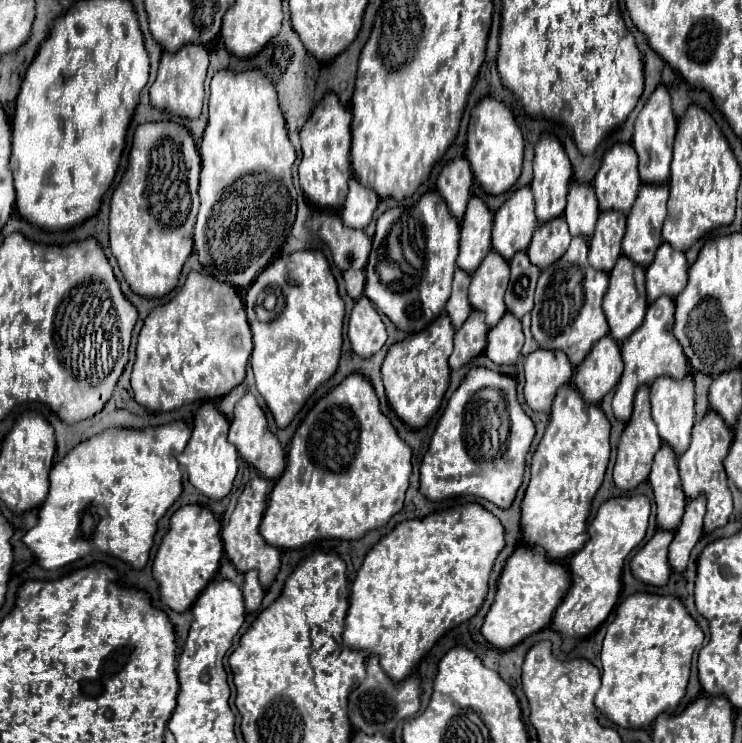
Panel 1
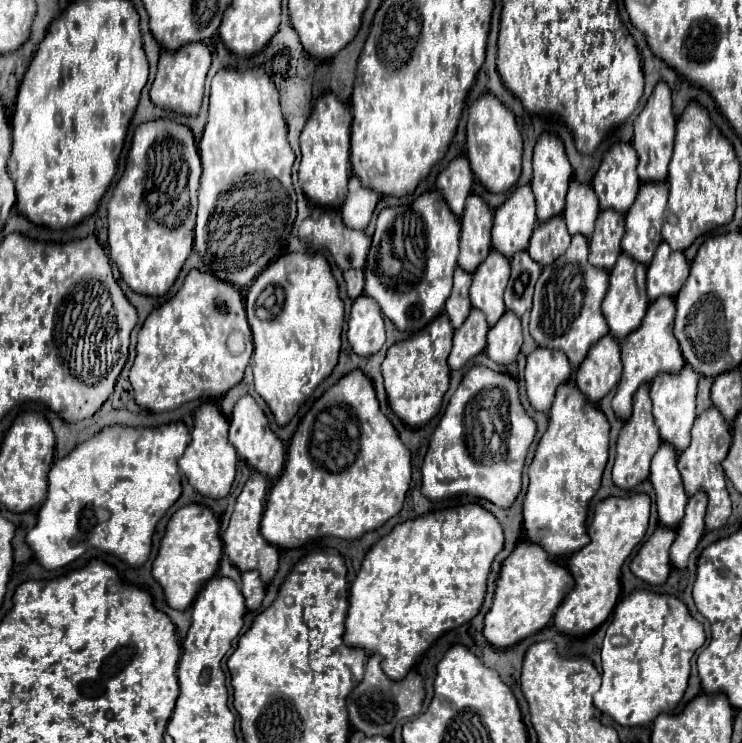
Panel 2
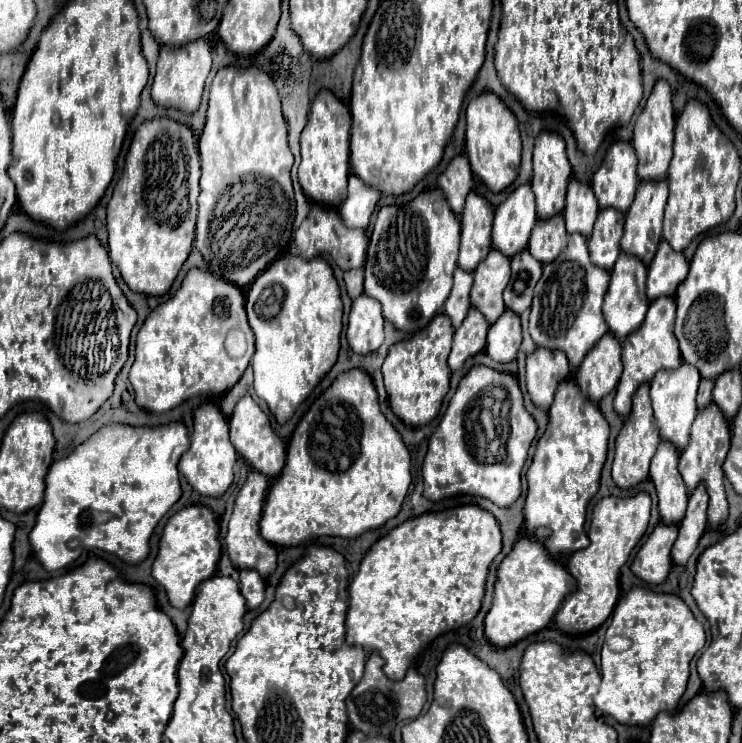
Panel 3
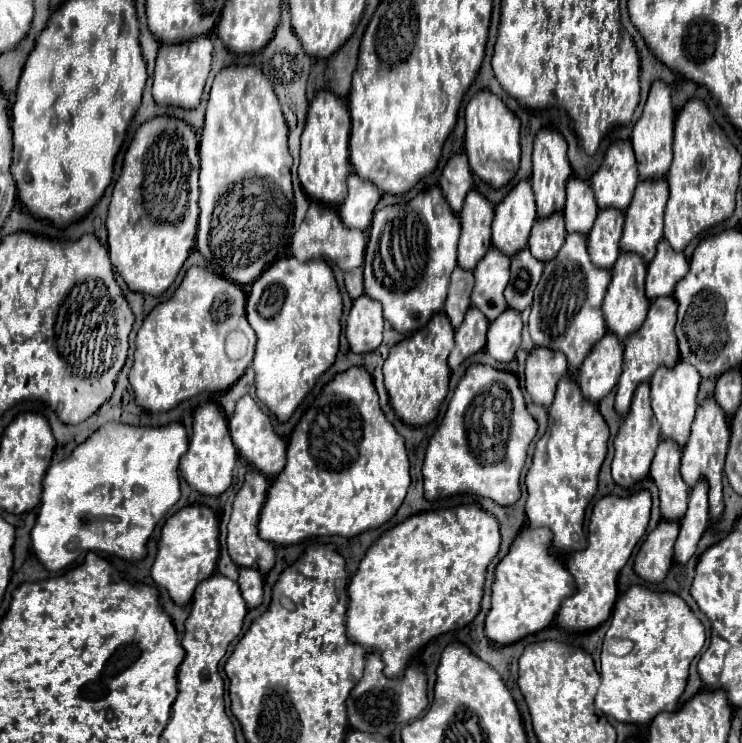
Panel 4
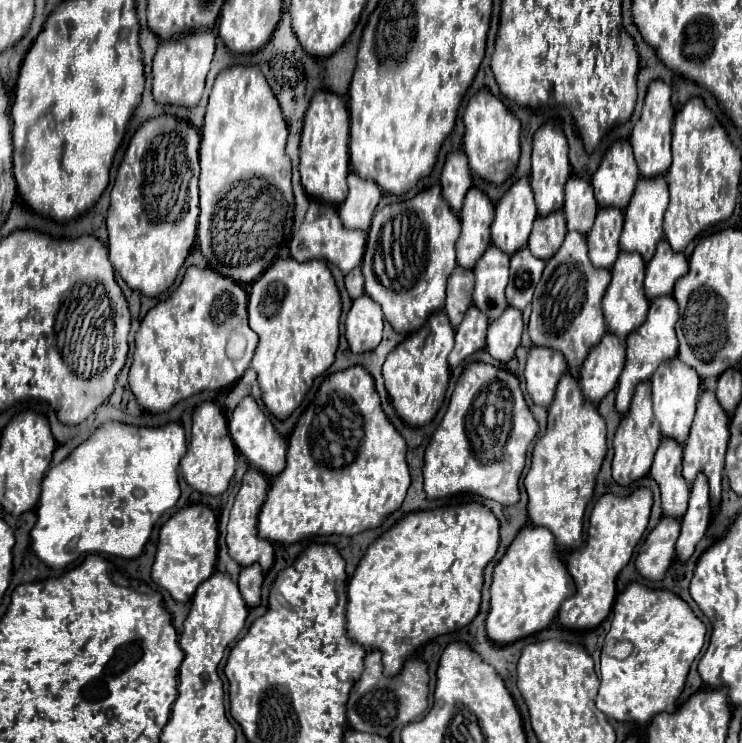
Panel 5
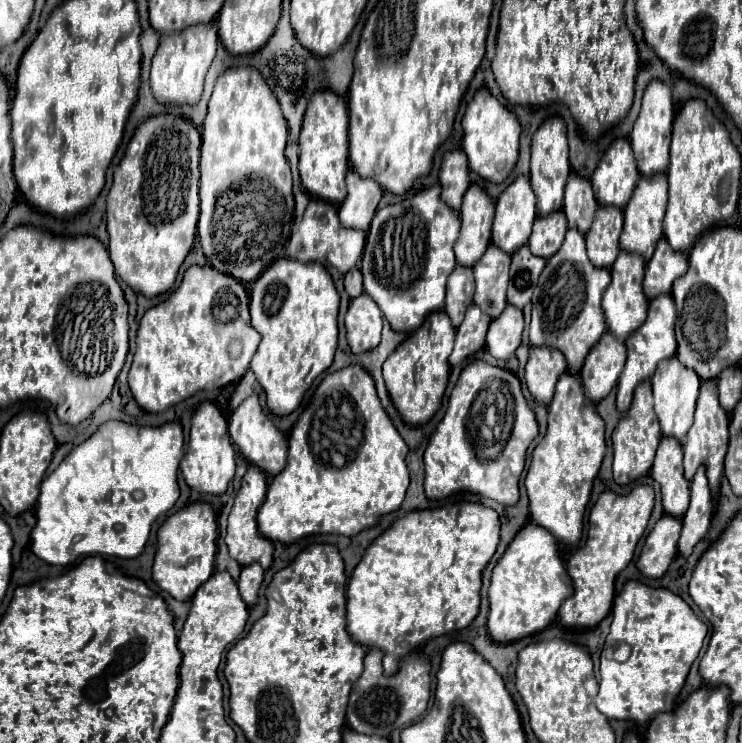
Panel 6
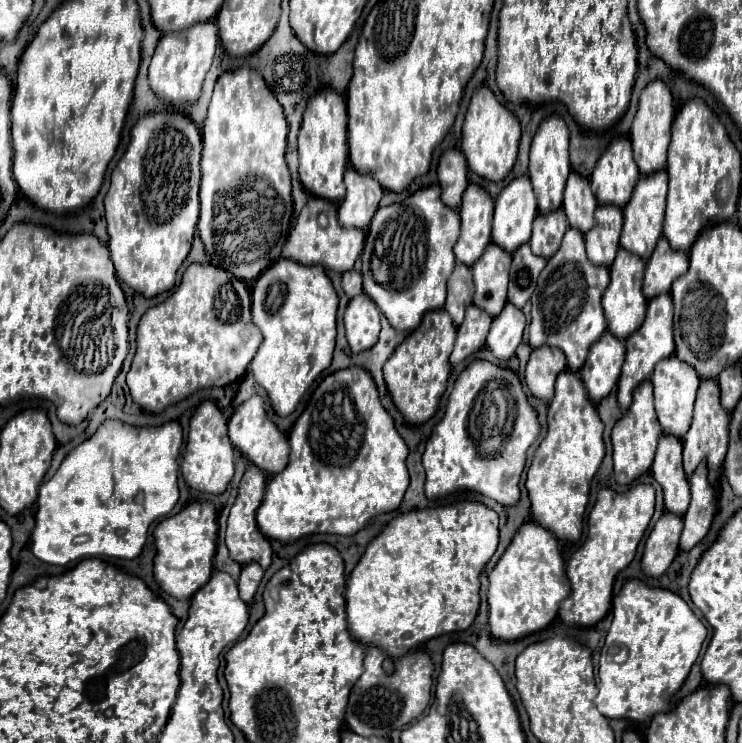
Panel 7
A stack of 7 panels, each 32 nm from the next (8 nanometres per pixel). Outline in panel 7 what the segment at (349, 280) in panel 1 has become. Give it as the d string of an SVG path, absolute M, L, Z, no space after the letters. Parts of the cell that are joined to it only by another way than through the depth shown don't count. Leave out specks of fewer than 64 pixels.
M356 270L344 272L344 274L342 274L342 290L344 290L346 296L350 296L350 298L358 296L358 294L362 292L362 276L360 276Z

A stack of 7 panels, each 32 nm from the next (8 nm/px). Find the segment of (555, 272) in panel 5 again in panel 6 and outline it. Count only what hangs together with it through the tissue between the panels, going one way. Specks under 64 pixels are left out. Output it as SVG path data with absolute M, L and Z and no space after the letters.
M574 228L568 230L560 250L546 262L546 268L538 280L538 288L532 296L530 346L558 348L568 360L568 370L578 374L592 344L596 344L606 330L600 300L608 284L610 272L606 268L596 268L588 260L584 236Z

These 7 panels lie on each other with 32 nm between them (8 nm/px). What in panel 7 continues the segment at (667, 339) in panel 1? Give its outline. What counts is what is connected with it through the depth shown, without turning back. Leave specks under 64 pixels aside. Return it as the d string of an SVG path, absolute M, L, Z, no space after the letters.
M670 294L656 296L656 300L648 302L648 312L644 324L626 340L626 360L622 366L620 382L618 382L618 404L620 410L626 412L628 406L632 404L632 392L634 388L642 382L648 380L654 372L654 366L658 360L670 356L674 352L674 338L672 338L672 316L674 316L674 306Z

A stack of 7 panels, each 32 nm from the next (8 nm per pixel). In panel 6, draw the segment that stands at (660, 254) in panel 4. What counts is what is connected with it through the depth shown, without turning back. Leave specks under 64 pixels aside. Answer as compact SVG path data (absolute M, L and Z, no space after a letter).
M662 238L656 246L654 256L646 264L644 294L652 300L660 294L670 294L672 282L688 270L688 256L670 248L668 240Z

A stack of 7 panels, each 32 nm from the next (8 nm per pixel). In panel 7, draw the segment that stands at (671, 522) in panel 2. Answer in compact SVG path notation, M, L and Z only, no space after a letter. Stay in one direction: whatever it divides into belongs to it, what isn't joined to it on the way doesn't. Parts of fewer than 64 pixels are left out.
M662 434L652 464L652 476L664 490L664 506L668 512L682 516L690 504L690 484L682 468L682 440Z

